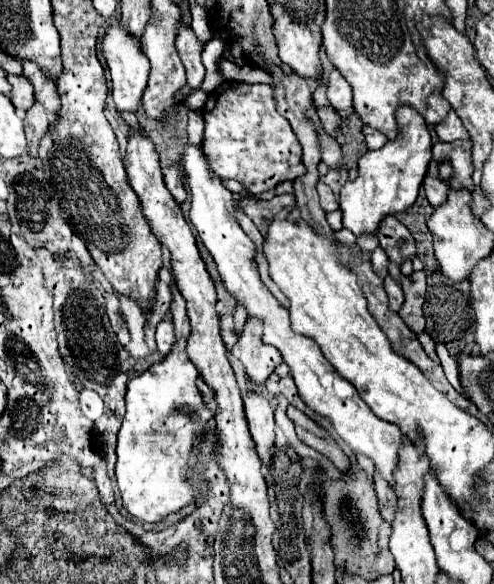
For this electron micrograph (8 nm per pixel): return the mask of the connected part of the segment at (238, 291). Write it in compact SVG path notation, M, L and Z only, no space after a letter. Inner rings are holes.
M182 142L182 152L178 158L180 166L184 168L186 174L186 184L192 192L192 208L190 208L190 220L194 228L198 230L204 246L212 254L220 278L230 292L230 296L246 308L250 318L258 318L264 324L264 334L262 342L272 344L278 348L278 352L284 356L284 362L290 368L290 374L294 376L296 388L300 398L310 406L316 414L328 418L336 430L336 434L352 448L354 454L364 454L372 458L376 472L394 488L394 476L392 472L396 470L398 464L398 452L404 440L404 434L396 424L390 424L386 420L380 420L378 416L372 414L372 410L362 402L358 396L356 388L346 382L332 366L326 362L320 346L302 334L296 334L290 330L290 320L288 320L288 310L270 294L270 290L264 286L258 274L258 264L256 264L256 244L244 234L240 224L234 220L234 202L232 202L232 192L224 188L222 180L210 164L206 162L202 148L190 142Z

